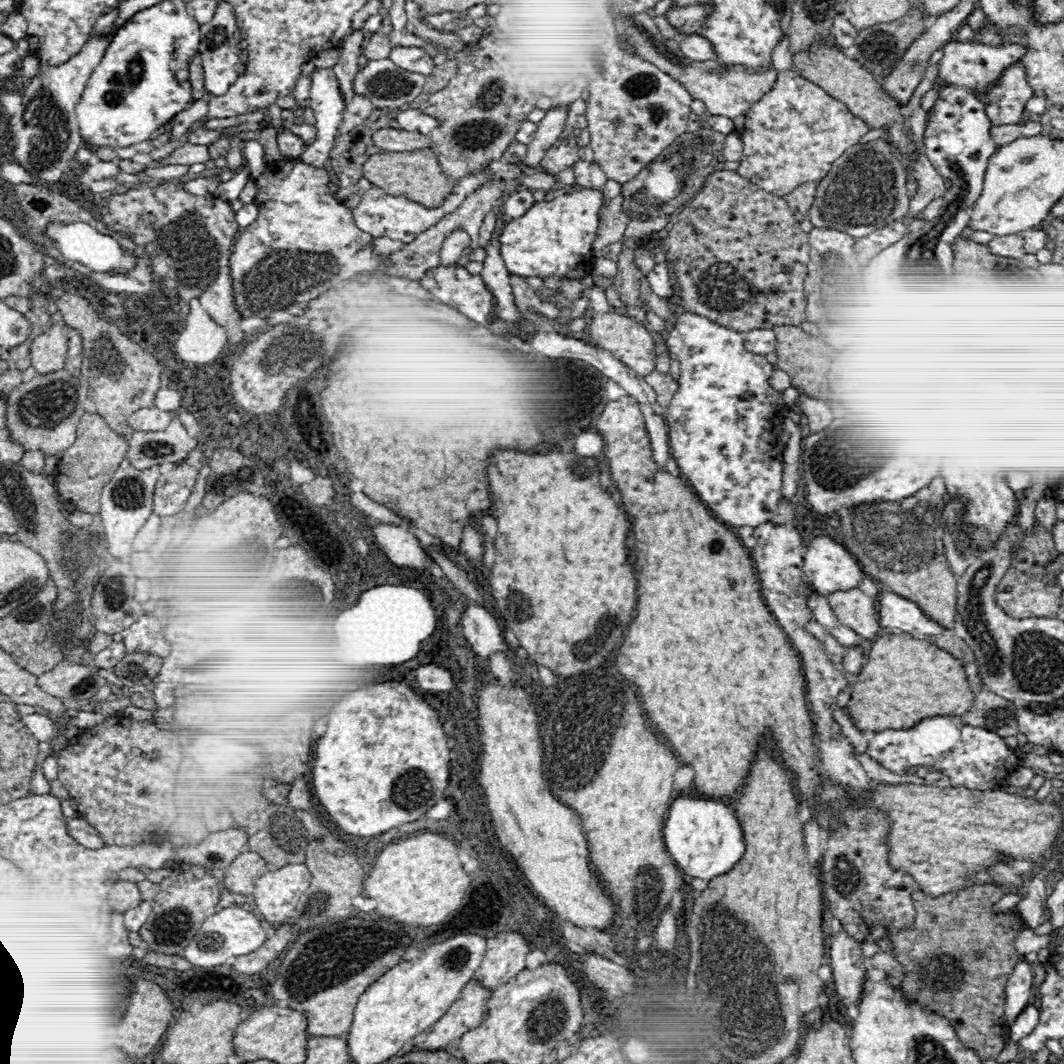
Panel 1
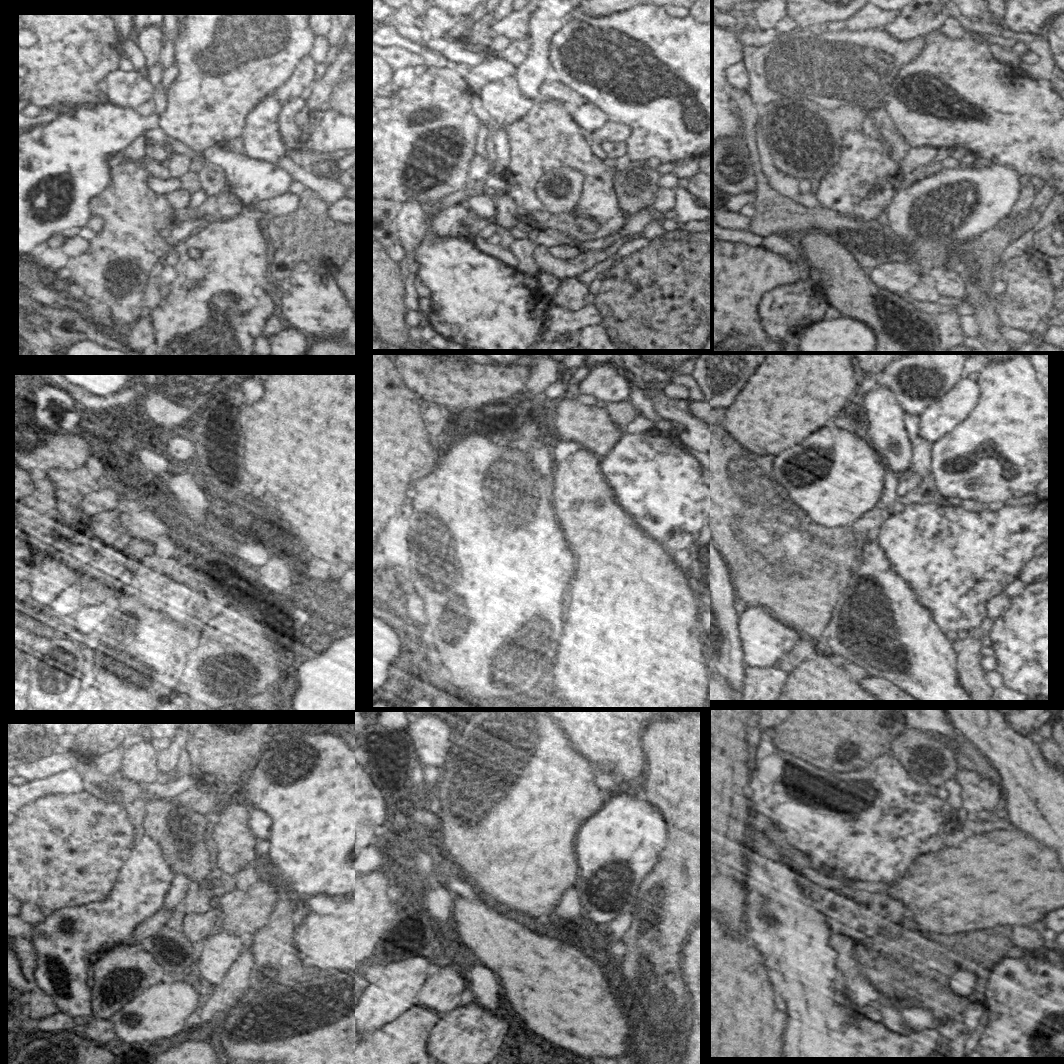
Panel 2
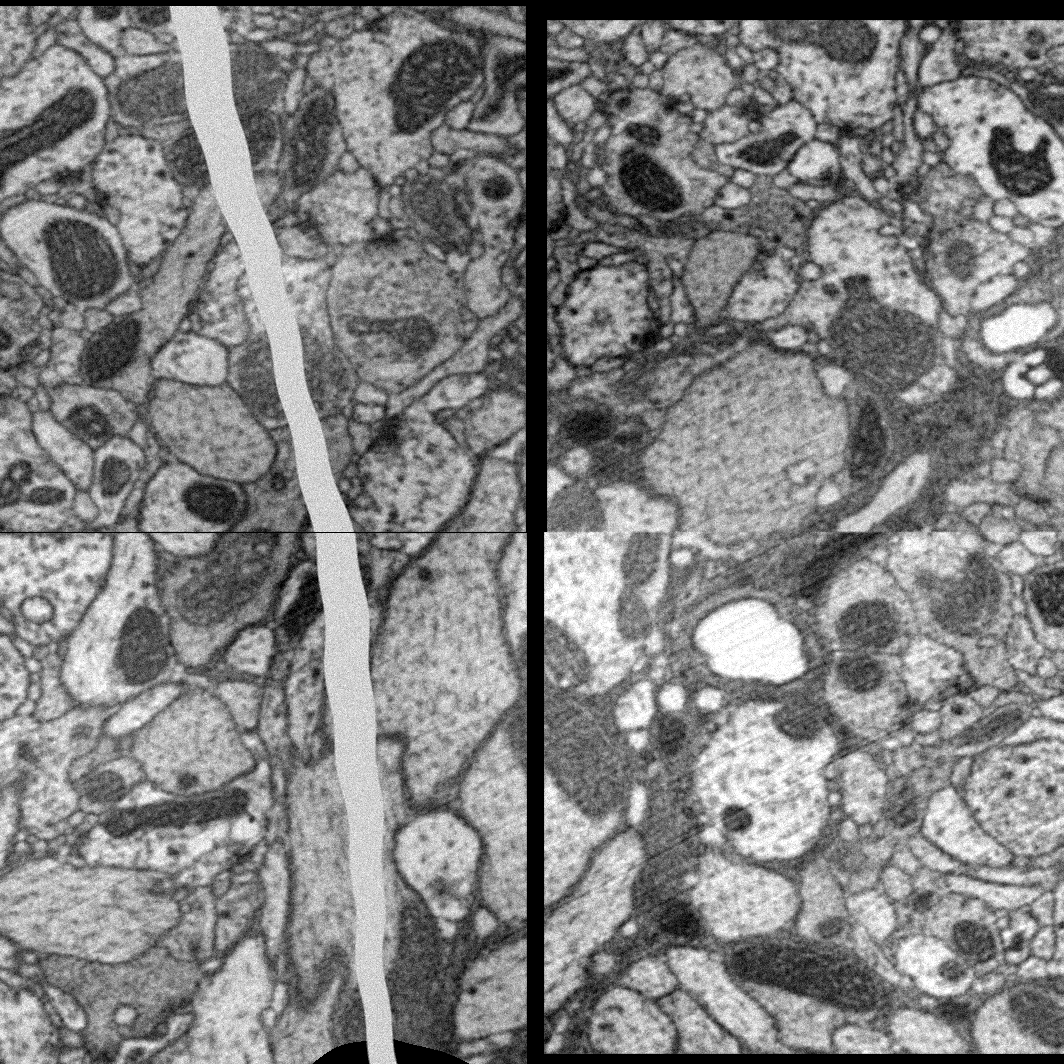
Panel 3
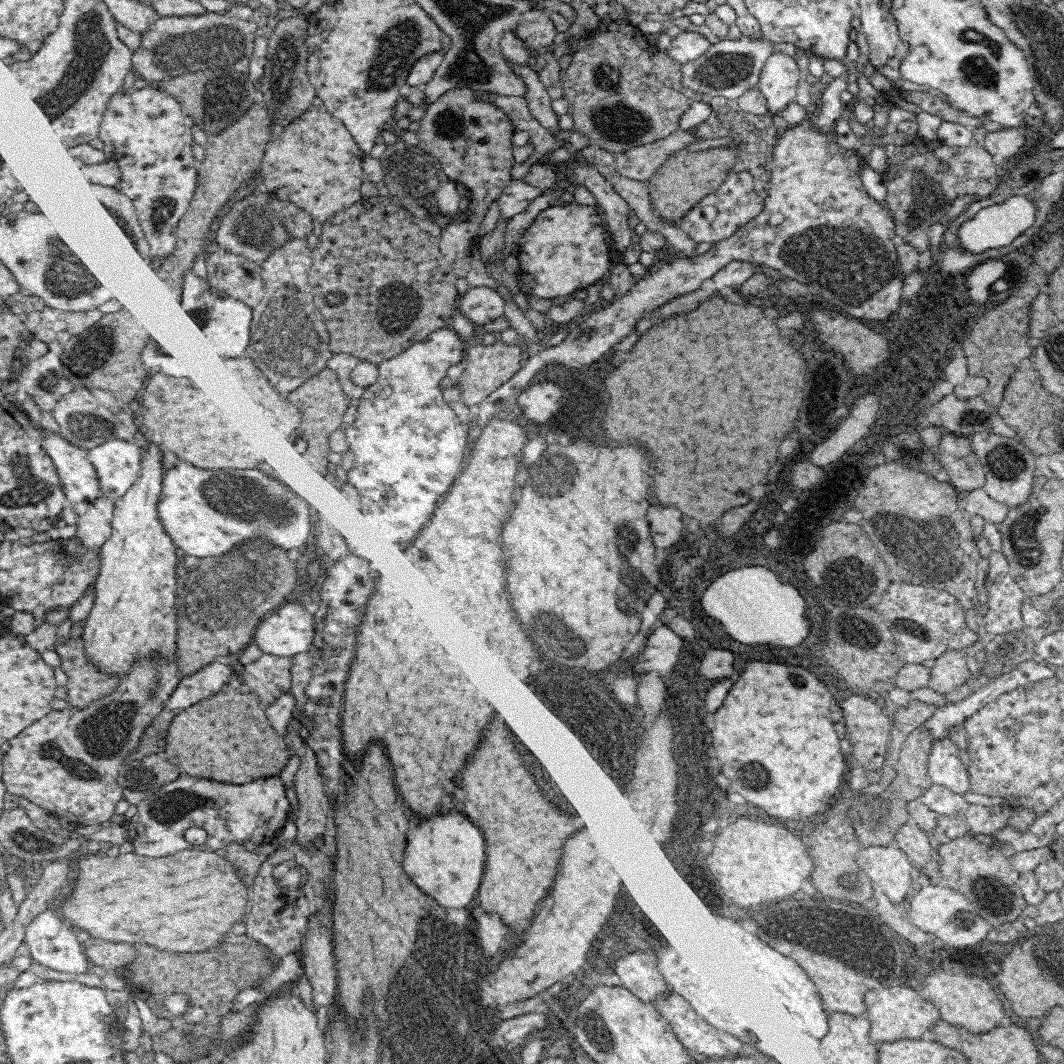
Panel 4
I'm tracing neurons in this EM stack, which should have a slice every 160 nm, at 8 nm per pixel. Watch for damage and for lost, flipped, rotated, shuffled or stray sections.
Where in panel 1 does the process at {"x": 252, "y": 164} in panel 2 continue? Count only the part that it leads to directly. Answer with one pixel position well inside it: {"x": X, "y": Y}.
{"x": 325, "y": 101}

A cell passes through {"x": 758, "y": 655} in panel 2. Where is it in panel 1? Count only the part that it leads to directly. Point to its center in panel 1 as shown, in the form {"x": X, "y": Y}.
{"x": 830, "y": 567}

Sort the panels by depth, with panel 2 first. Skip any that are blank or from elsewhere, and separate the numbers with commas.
2, 3, 4, 1

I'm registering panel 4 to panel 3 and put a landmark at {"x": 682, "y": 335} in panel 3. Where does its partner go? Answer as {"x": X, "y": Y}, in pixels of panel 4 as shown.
{"x": 638, "y": 266}

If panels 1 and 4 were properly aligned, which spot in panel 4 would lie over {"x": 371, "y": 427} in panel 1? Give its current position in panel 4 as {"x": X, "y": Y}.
{"x": 762, "y": 420}

